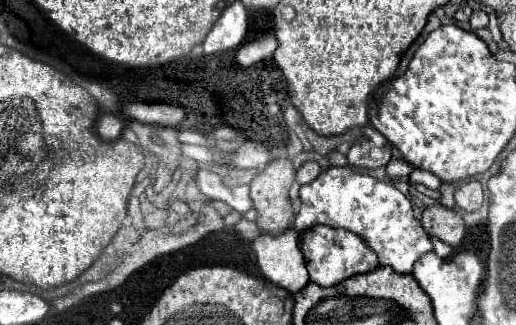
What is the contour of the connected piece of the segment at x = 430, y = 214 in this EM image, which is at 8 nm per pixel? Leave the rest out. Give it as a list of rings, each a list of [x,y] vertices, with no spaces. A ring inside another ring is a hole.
[[[441,203],[425,207],[425,211],[421,215],[421,223],[431,237],[435,237],[451,247],[459,247],[459,243],[463,241],[463,235],[465,235],[463,217],[461,217],[461,213],[457,213],[451,207],[445,207]]]

